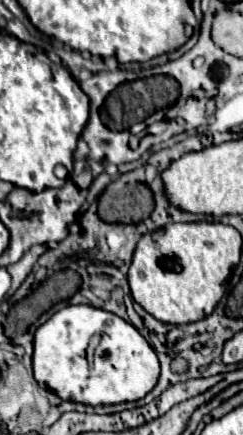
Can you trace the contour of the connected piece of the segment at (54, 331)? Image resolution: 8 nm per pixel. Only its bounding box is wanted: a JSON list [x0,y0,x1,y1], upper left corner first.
[33,305,159,405]

